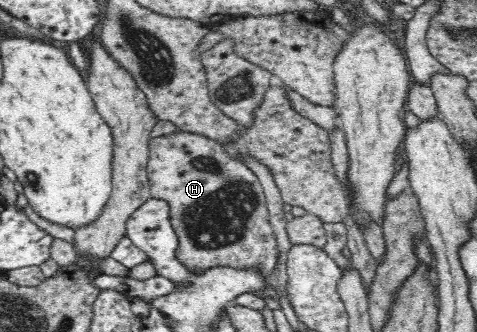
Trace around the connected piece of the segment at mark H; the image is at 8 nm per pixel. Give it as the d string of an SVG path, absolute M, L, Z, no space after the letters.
M178 132L177 134L170 134L169 136L149 139L149 158L145 168L147 176L149 177L151 198L162 199L168 202L170 208L170 223L172 224L172 228L174 228L174 233L177 235L177 245L174 254L176 254L176 258L179 264L182 264L182 267L186 268L190 274L203 274L206 270L215 267L232 267L240 268L240 270L252 268L252 270L258 270L260 276L264 278L266 285L264 285L262 289L254 289L252 294L264 297L264 299L272 298L279 300L281 296L279 289L276 289L276 286L272 285L270 281L271 275L275 272L278 263L280 263L280 257L276 236L272 224L270 223L266 196L262 184L259 182L259 178L243 161L230 158L230 156L224 152L222 144L218 144L218 142L209 137L192 132Z

